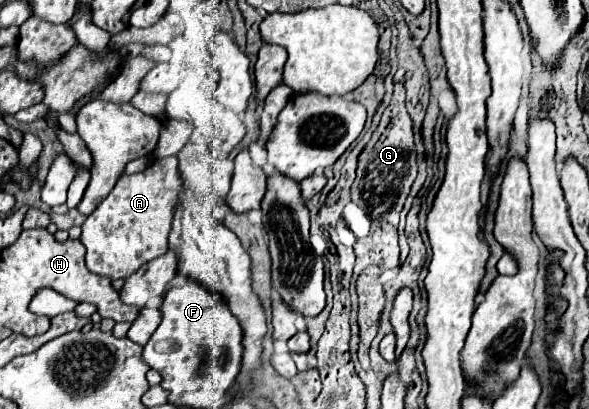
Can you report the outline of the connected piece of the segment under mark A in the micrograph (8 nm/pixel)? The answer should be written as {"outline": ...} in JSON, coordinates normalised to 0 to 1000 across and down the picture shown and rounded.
{"outline":[[[297,381],[270,386],[243,421],[222,430],[209,425],[188,474],[141,543],[141,572],[134,587],[148,606],[148,655],[158,670],[188,685],[219,680],[246,641],[280,621],[294,518],[307,494],[311,465],[314,455]]]}

